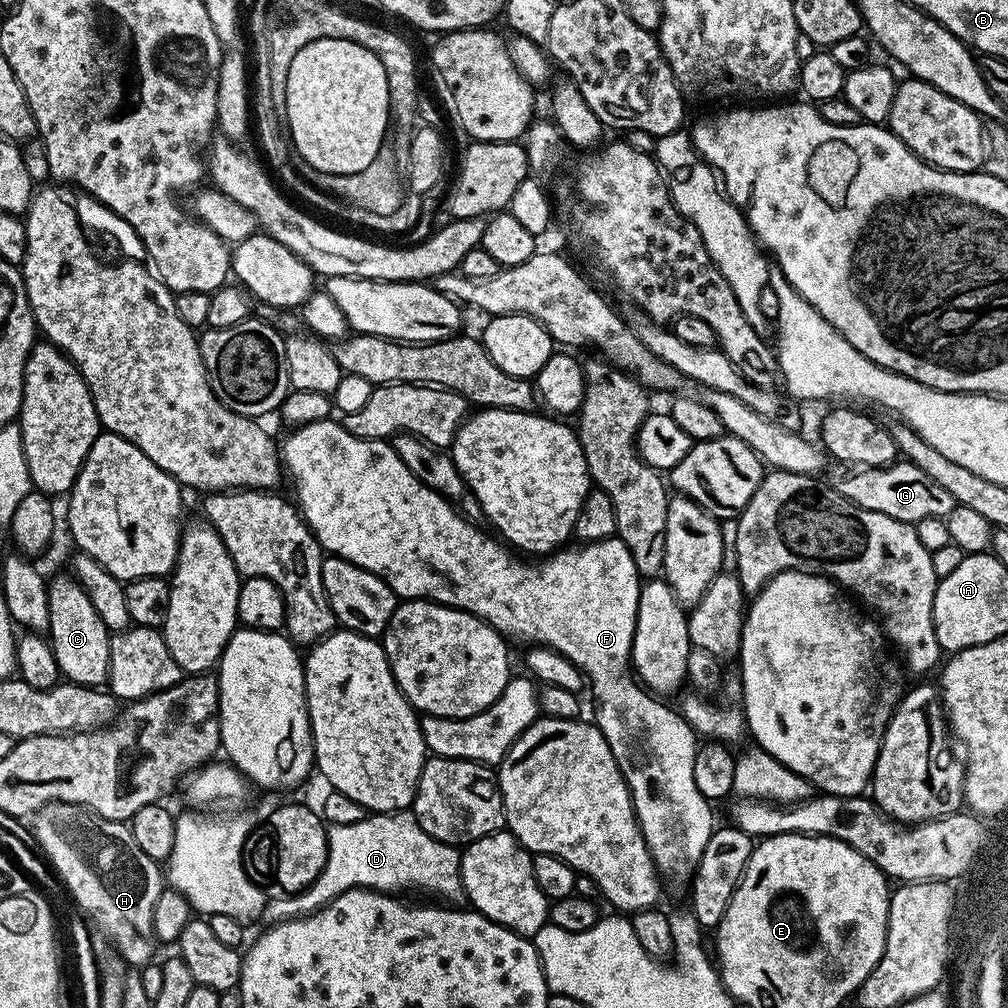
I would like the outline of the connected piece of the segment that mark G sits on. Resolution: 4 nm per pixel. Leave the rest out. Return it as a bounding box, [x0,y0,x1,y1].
[830,462,957,526]

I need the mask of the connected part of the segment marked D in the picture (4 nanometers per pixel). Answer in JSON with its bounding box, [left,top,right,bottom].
[264,811,465,921]

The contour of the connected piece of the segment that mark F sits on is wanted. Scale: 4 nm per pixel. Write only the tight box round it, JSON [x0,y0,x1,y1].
[282,418,714,885]

